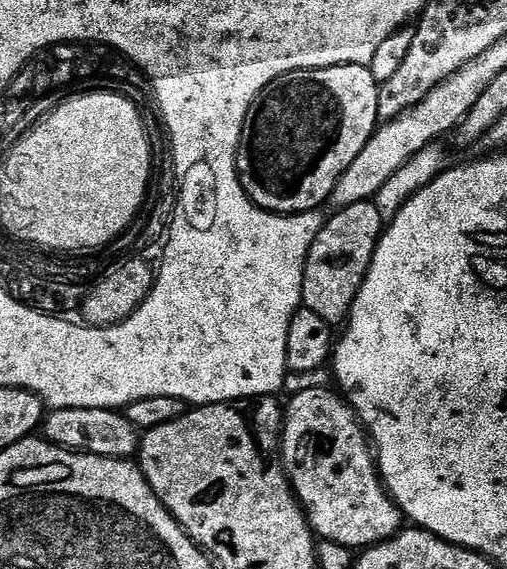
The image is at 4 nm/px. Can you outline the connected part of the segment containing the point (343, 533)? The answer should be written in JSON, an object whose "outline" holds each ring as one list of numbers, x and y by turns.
{"outline":[[306,387,291,397,290,404,285,404,280,430,280,466,311,531,319,540,338,543,349,549,375,547,403,530,402,508,390,498,382,485,371,444,354,409,335,392,334,395,322,387]]}

